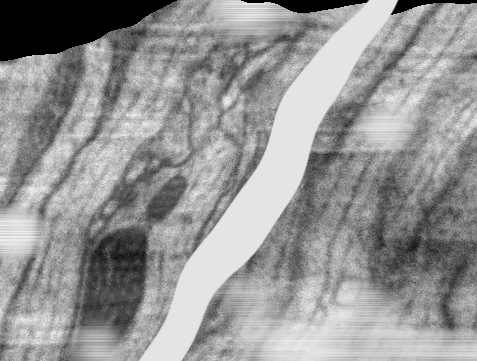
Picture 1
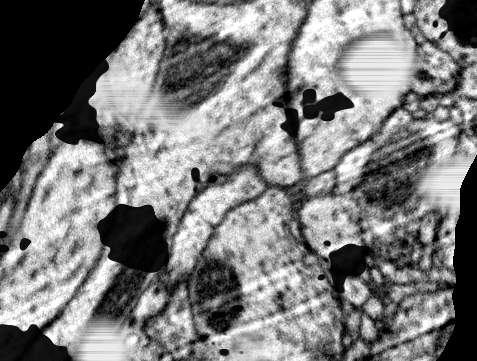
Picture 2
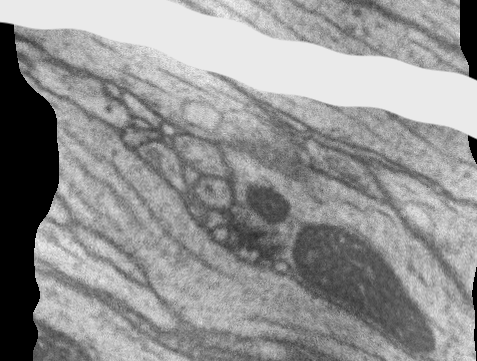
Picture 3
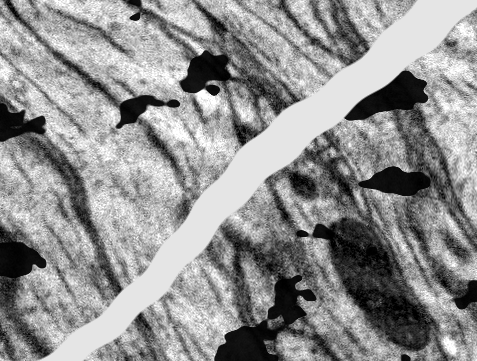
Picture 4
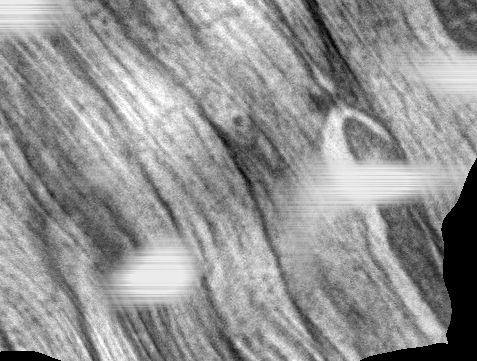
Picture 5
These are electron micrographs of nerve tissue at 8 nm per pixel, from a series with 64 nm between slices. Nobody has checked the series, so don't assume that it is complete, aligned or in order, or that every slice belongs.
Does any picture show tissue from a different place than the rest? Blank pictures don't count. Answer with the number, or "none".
2

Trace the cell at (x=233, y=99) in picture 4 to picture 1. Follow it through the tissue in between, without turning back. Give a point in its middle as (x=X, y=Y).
(x=206, y=81)

